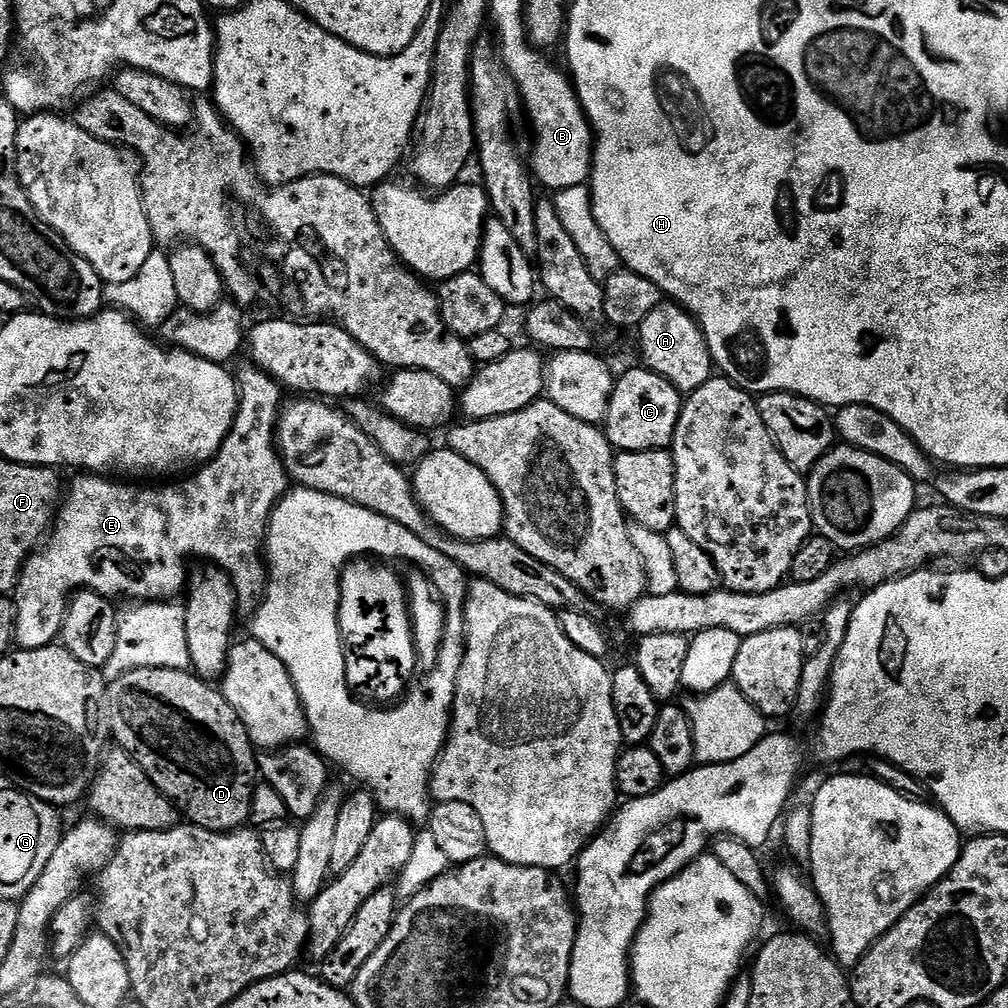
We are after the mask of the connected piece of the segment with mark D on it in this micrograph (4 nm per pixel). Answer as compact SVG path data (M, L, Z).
M139 668L136 671L124 673L122 681L128 689L120 696L120 705L116 708L116 717L112 720L112 732L116 735L116 744L136 761L138 766L149 776L150 782L157 787L157 790L166 799L172 800L172 803L182 810L183 815L191 823L198 828L205 828L211 832L235 832L236 829L245 827L252 819L252 799L258 783L258 752L252 741L248 739L248 731L242 718L238 718L234 706L230 706L230 702L226 702L223 691L219 687L211 688L204 680L207 679L182 669Z

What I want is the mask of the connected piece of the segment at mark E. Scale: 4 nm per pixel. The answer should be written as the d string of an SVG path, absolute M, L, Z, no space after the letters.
M247 366L238 372L238 407L236 417L229 430L227 438L222 446L216 451L214 459L209 460L191 478L181 479L179 482L172 482L169 488L135 488L132 482L117 482L112 478L103 478L98 474L80 474L77 480L70 483L66 488L66 495L56 513L54 527L50 532L50 539L47 541L48 549L37 551L24 565L20 576L20 582L14 591L14 603L16 606L16 638L15 643L21 649L26 648L47 648L49 644L57 643L60 631L64 625L64 615L68 613L70 597L81 591L87 590L96 592L105 598L117 598L128 600L124 602L168 602L184 588L188 580L188 563L197 556L200 560L209 560L209 565L215 566L220 572L232 580L232 586L236 590L237 601L242 602L249 610L259 605L266 591L266 541L268 538L268 523L272 521L272 512L277 504L288 495L290 491L290 477L284 471L284 462L276 446L276 425L280 423L282 415L282 403L280 404L281 385L276 383L272 376L267 376L261 368Z

